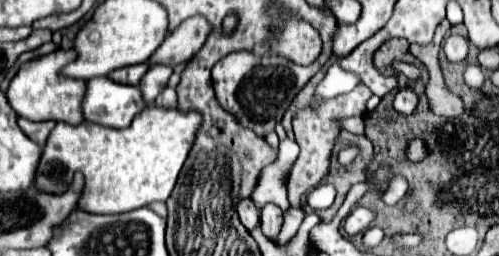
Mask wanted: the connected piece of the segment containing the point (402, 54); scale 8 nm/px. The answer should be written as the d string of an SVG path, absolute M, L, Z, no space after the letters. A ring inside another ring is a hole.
M388 39L374 53L374 65L384 75L394 75L394 69L392 69L394 61L404 61L404 63L412 63L412 65L422 67L422 63L408 51L408 43L404 39Z

